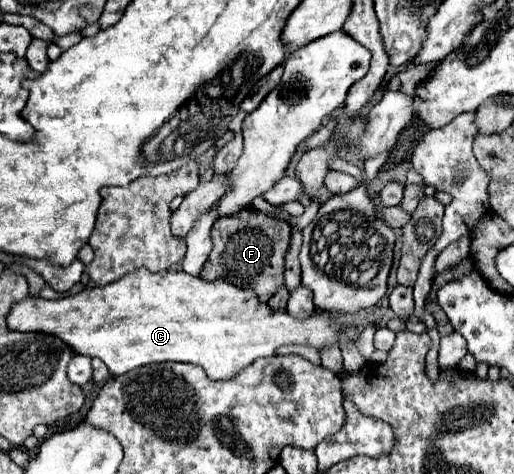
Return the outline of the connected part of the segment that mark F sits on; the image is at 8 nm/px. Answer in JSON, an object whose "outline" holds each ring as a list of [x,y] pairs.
{"outline":[[[245,207],[231,217],[221,217],[211,229],[213,251],[201,269],[201,279],[225,279],[237,287],[251,287],[263,303],[283,285],[283,257],[289,249],[291,225],[269,217],[255,207]]]}

